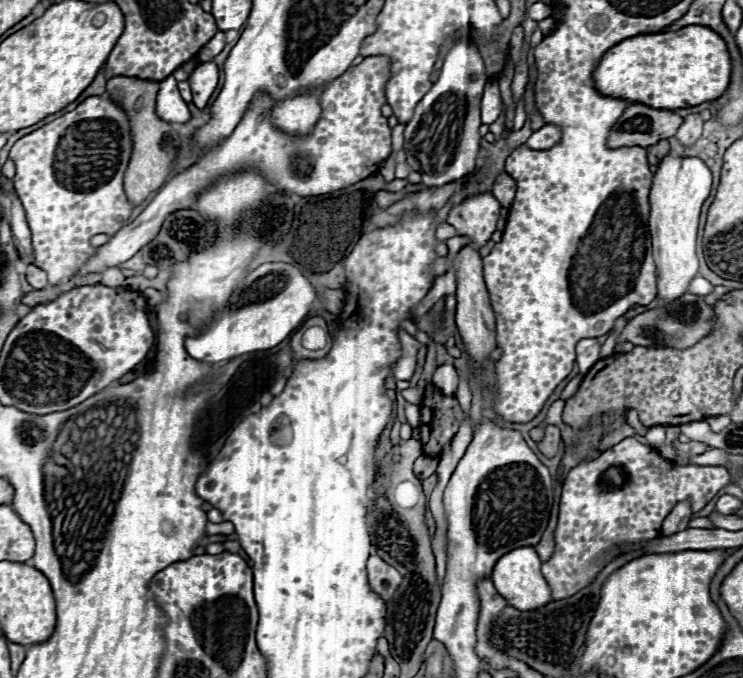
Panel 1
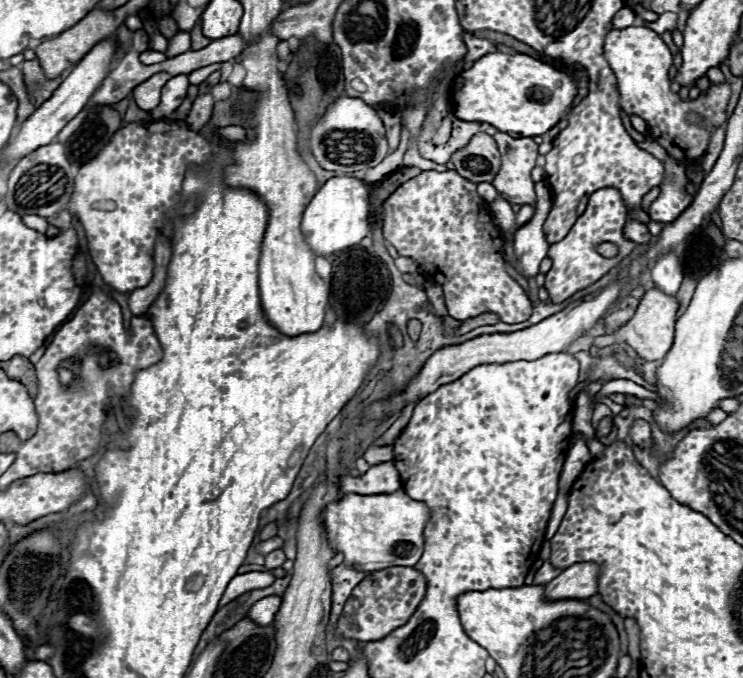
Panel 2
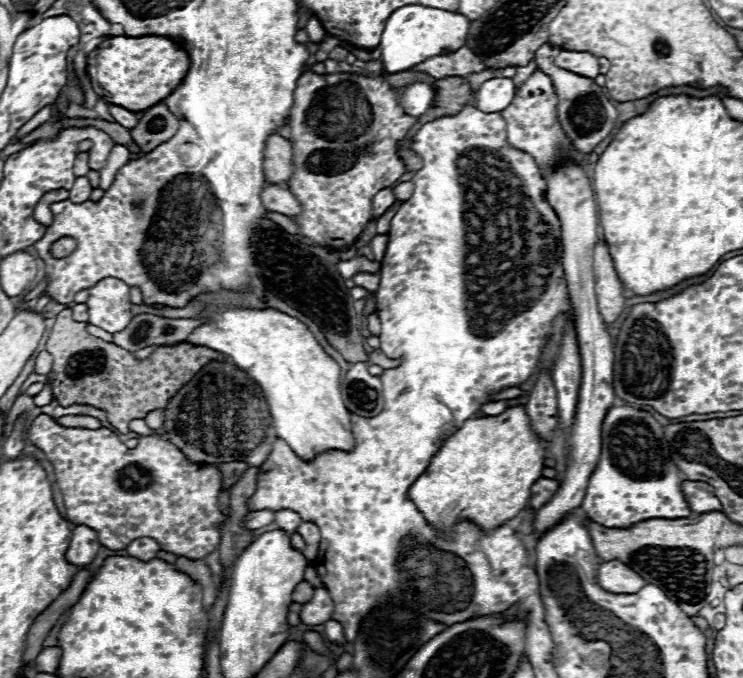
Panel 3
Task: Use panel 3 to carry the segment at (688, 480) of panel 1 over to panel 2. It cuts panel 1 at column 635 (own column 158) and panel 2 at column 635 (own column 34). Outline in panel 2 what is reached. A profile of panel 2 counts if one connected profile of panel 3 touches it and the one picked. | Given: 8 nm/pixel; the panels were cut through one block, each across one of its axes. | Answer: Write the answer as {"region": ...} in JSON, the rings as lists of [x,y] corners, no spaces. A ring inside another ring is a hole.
{"region":[[[636,418],[632,422],[632,428],[630,428],[630,438],[636,446],[640,448],[646,448],[646,450],[652,450],[654,446],[654,440],[652,440],[652,430],[650,430],[650,424],[646,420],[640,420]]]}

